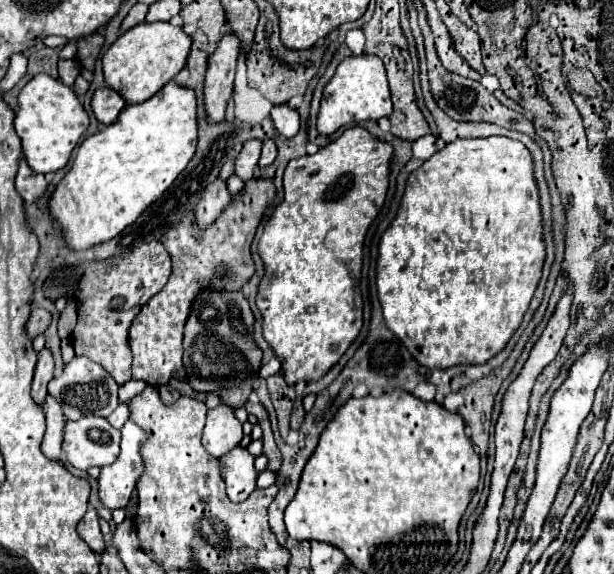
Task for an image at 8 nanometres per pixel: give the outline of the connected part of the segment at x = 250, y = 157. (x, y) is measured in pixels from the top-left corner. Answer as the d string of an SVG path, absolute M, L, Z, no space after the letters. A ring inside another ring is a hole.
M246 141L242 145L242 151L236 155L234 159L234 175L238 175L242 181L248 181L250 177L254 177L254 167L258 165L260 159L260 149L262 149L262 141Z

